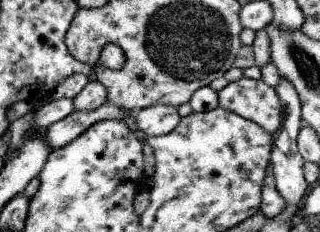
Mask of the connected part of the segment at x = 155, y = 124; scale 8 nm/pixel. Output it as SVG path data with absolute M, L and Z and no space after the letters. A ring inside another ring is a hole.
M155 104L134 114L138 130L148 137L157 137L172 132L180 122L180 115L175 106Z

